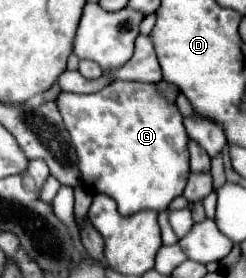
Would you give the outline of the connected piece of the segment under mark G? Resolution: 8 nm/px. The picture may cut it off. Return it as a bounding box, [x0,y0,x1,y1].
[58,80,190,216]

